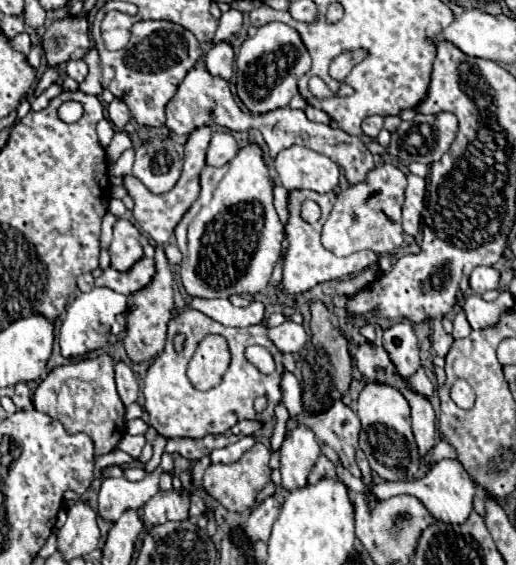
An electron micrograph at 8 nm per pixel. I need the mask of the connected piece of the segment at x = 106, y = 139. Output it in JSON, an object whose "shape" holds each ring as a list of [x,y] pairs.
{"shape":[[[103,118],[103,120],[97,124],[97,136],[99,136],[99,142],[101,142],[103,146],[109,146],[113,134],[115,134],[113,124],[111,124],[107,118]]]}

